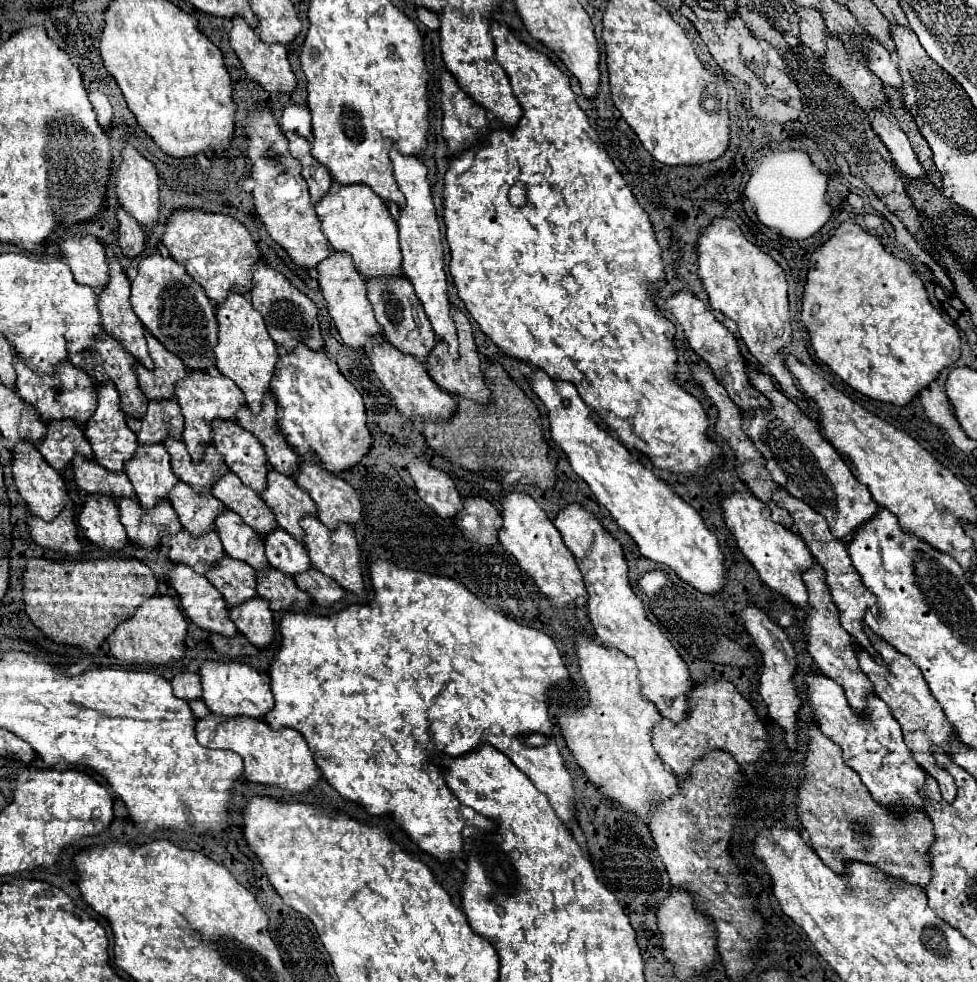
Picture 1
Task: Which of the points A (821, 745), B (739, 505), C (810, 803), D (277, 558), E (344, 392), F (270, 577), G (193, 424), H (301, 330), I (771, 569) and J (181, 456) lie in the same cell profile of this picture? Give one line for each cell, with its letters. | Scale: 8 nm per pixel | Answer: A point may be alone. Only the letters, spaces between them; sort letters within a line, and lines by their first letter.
A C
B I
D
E
F
G
H
J

